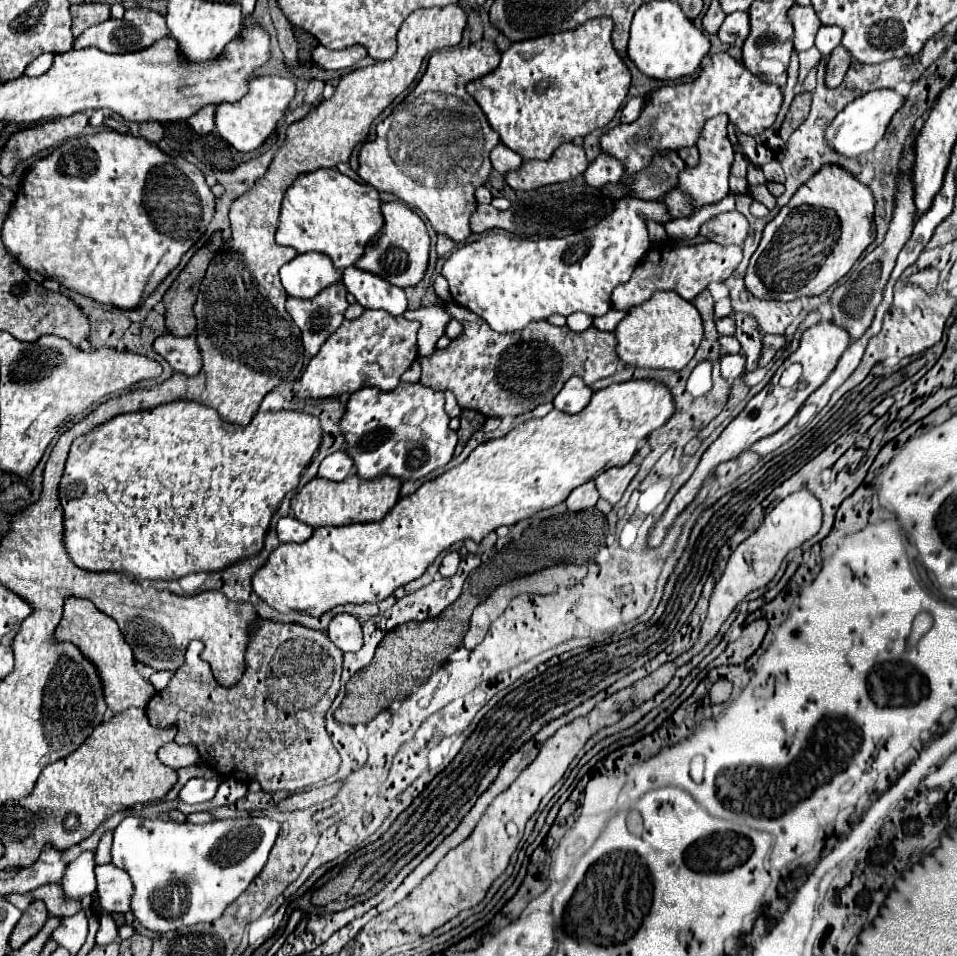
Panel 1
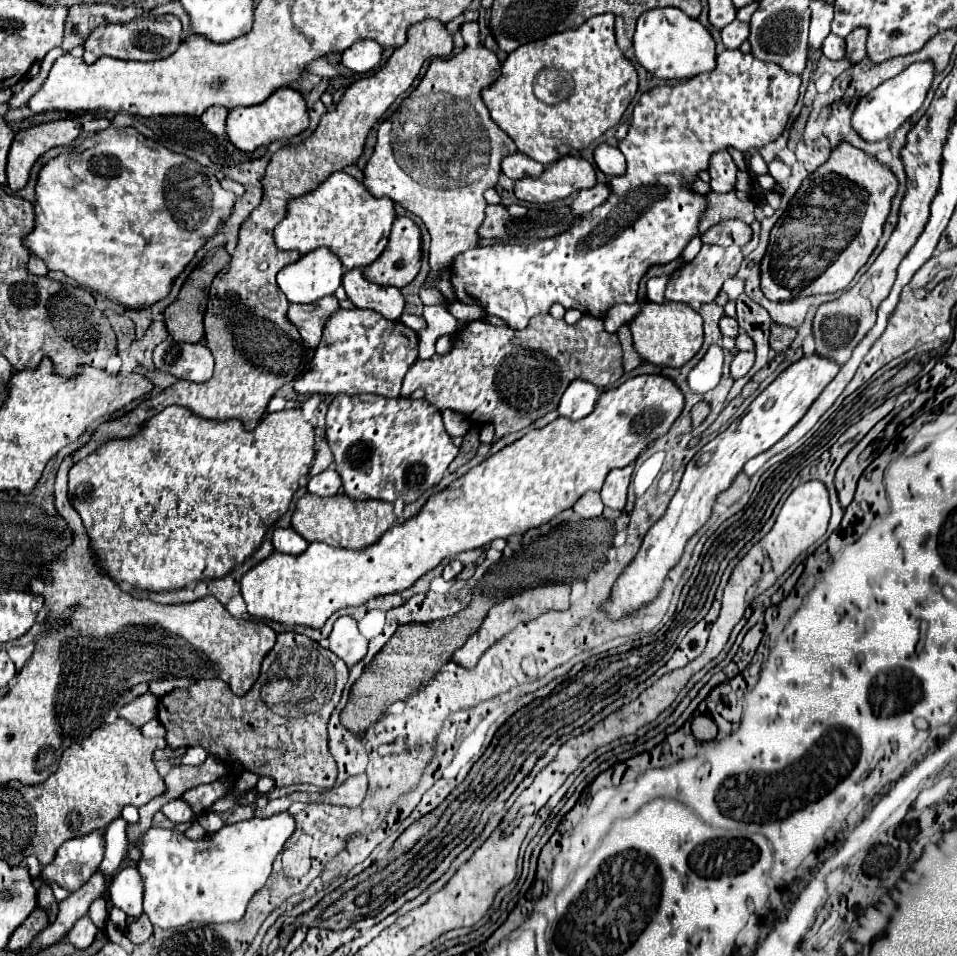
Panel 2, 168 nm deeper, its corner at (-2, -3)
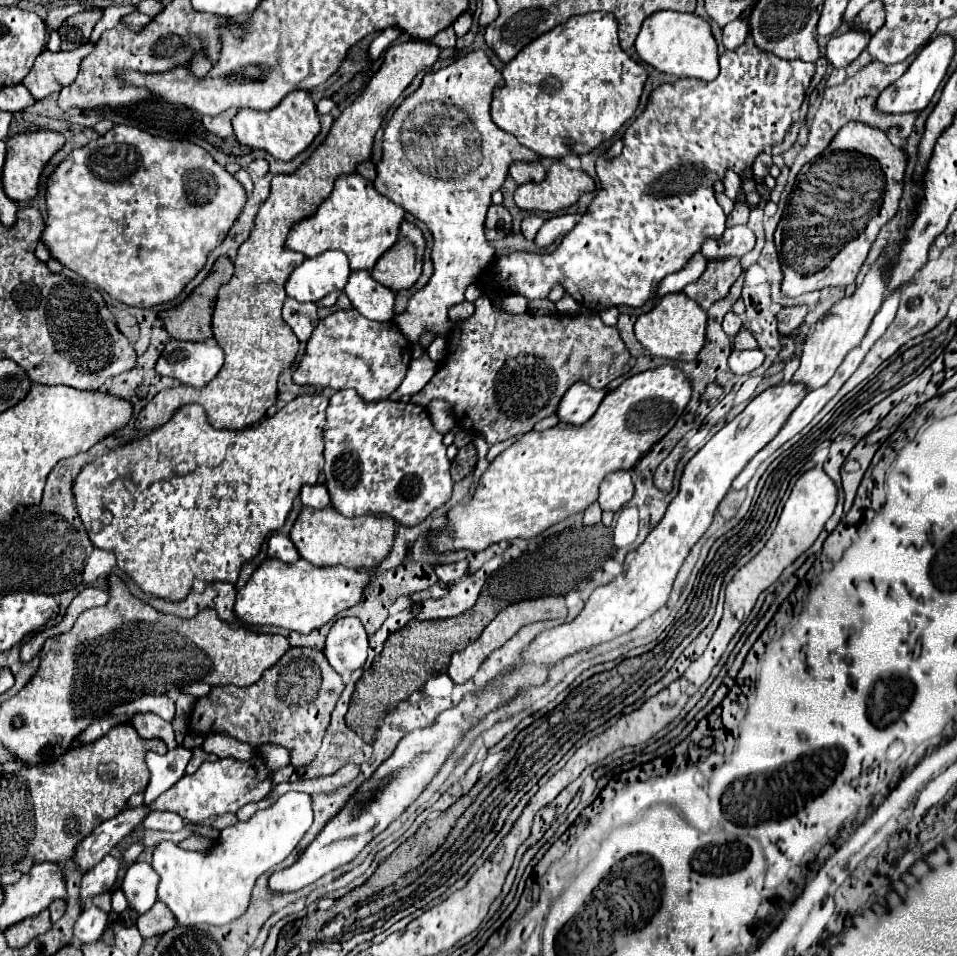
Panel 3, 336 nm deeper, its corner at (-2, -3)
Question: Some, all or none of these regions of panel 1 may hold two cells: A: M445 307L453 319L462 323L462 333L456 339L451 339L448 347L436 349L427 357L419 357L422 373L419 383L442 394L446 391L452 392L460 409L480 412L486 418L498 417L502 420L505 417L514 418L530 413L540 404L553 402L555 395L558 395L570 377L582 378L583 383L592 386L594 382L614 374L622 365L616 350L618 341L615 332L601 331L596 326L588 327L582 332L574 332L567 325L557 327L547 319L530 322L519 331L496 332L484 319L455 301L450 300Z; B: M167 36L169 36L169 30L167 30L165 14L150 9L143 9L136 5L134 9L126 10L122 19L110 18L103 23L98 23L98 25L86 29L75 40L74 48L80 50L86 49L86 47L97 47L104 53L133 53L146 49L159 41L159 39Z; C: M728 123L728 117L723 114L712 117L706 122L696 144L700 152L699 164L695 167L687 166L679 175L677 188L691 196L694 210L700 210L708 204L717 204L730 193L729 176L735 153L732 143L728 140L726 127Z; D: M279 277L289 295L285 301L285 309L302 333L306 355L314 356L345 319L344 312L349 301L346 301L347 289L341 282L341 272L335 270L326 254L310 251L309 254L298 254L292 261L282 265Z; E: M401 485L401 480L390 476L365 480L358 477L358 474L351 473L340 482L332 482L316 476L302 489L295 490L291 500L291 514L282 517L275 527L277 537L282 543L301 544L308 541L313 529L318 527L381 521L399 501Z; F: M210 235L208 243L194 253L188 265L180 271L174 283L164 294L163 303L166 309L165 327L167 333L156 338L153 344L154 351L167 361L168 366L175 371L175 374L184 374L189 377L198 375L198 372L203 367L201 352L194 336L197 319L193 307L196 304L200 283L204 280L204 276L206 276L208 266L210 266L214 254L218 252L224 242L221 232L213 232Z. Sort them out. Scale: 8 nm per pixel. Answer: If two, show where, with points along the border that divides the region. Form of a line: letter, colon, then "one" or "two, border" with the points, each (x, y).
A: one
B: one
C: one
D: two, border (340, 282), (330, 284), (311, 298), (289, 296)
E: two, border (290, 514), (305, 522), (312, 530)
F: two, border (167, 333), (170, 332), (176, 336), (193, 335)

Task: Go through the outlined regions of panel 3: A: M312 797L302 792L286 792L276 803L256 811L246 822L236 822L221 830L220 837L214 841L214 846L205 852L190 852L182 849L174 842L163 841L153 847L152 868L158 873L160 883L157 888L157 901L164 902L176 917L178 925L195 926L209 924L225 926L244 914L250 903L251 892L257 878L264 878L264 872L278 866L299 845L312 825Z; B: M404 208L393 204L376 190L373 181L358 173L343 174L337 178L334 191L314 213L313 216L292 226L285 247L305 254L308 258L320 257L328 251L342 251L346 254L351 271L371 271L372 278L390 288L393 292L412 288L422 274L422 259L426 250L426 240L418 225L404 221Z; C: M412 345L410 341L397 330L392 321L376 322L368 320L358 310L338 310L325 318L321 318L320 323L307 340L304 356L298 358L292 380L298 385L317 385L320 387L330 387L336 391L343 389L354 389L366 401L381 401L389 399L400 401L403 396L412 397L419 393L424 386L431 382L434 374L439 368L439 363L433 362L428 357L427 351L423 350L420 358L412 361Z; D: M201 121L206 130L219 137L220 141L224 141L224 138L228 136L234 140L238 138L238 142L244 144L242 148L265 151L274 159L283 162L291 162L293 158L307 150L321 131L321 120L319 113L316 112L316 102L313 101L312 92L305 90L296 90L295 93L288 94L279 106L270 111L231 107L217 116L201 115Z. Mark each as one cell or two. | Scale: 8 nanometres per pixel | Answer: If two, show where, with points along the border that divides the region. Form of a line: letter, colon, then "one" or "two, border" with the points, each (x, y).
A: one
B: two, border (403, 220), (399, 228), (398, 239), (376, 262), (371, 271)
C: two, border (411, 360), (403, 380), (388, 396), (389, 398)
D: two, border (238, 109), (231, 122), (234, 137)

